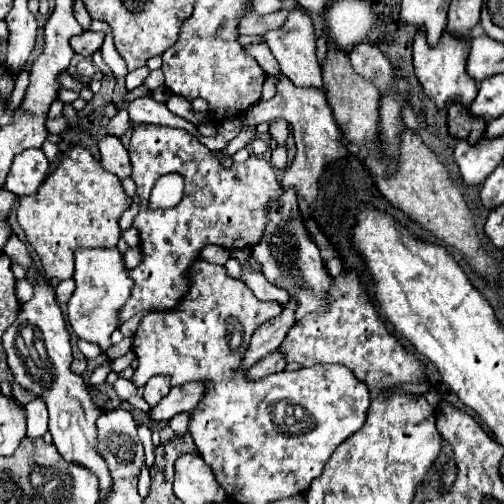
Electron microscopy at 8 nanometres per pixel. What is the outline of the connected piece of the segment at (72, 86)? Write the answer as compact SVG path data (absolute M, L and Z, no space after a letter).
M64 72L62 78L58 76L58 82L60 82L60 88L66 88L66 90L76 90L76 92L80 92L80 90L84 88L84 82L80 82L78 78L74 78L70 72Z

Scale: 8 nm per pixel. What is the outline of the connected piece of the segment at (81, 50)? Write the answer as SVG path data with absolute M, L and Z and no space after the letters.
M84 30L82 36L74 36L70 40L70 46L74 48L76 54L82 56L92 56L94 50L98 50L102 46L104 40L104 32L92 32L92 30Z

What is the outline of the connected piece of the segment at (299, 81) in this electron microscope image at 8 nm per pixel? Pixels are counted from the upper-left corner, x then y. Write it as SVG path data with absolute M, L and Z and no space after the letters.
M288 8L288 18L282 28L270 30L262 34L262 40L268 44L270 52L276 56L282 74L286 74L296 86L314 86L322 88L322 74L320 74L320 64L316 60L316 32L310 16L302 8Z

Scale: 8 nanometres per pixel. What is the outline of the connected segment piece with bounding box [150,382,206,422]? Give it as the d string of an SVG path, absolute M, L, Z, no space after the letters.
M190 382L184 386L174 386L170 394L152 408L150 416L154 422L168 422L178 412L192 412L198 406L198 400L204 398L206 382Z

